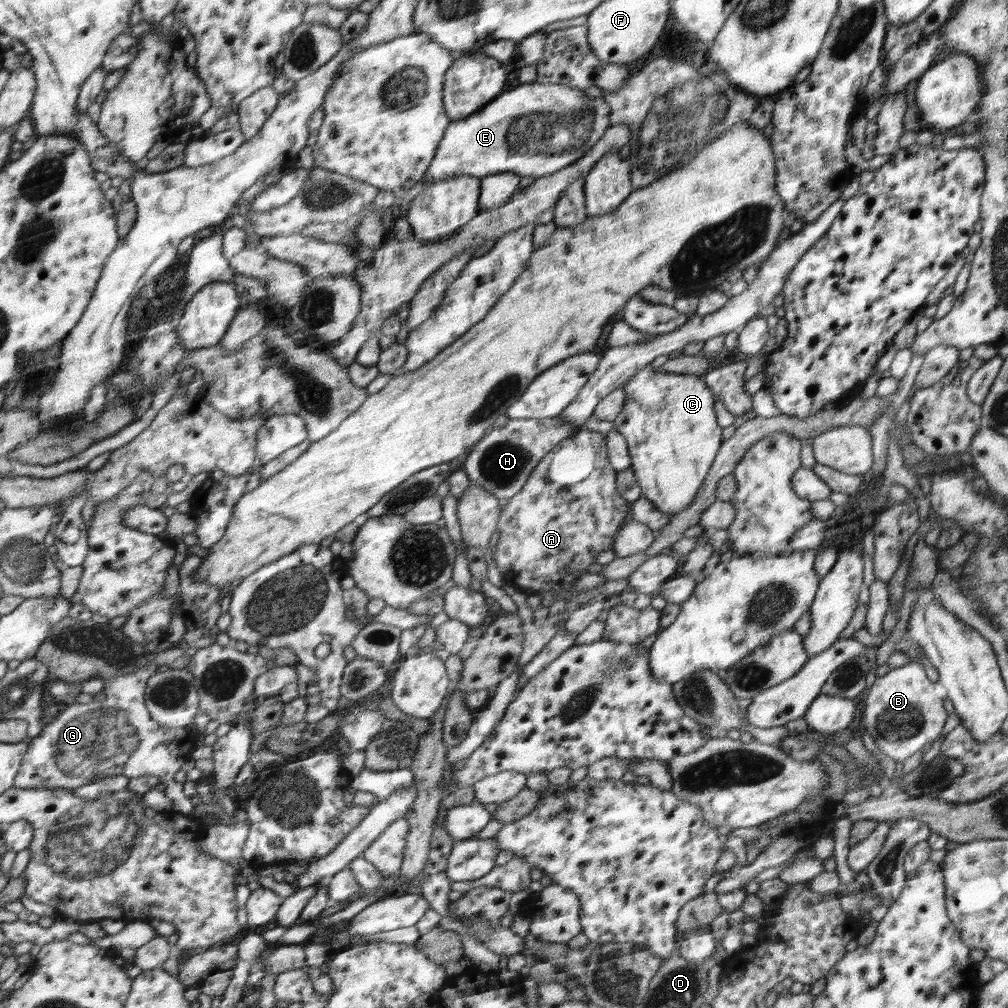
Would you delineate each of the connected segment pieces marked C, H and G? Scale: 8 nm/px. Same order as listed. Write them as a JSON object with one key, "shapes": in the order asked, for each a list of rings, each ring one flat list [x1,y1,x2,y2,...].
{"shapes":[[[646,365,642,370,636,371,636,375,622,385,622,389,626,394,626,402,613,423,616,430,625,435,630,464,640,485,642,497,650,499,662,513,675,516,696,498,696,493,707,478,706,474,711,472,710,466,715,462,716,452,721,447,722,428,719,422,716,422,718,413,714,412,715,393,706,381,700,378,700,374,664,373,652,365]],[[560,416,541,419,508,419,503,427,484,435,464,460,464,472,474,485,484,487,500,498,512,498,526,484,530,473,552,448,580,428,572,428]],[[157,665,142,668,138,673,122,676,105,682,108,698,104,702,89,699,86,702,74,702,60,714,56,720,45,726,40,736,33,738,23,768,20,770,14,787,22,788,80,788,92,784,92,781,104,780,109,776,124,775,140,778,146,775,160,776,166,785,165,791,176,803,176,810,193,815,196,810,192,798,184,794,184,783,176,780,176,774,184,768,186,762,196,760,194,753,202,731,188,732,186,727,166,727,156,720,147,705,148,682,157,674]]]}

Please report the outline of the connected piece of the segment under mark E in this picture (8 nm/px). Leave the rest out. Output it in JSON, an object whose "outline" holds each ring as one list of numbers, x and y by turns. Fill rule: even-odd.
{"outline":[[521,84,494,101,480,113,447,128,424,176,425,185,458,176,482,180,503,173,535,179,555,175,583,158,611,127,611,108,604,98,588,97,567,85]]}

